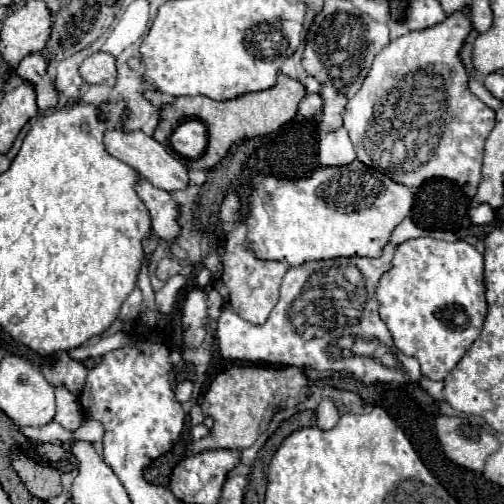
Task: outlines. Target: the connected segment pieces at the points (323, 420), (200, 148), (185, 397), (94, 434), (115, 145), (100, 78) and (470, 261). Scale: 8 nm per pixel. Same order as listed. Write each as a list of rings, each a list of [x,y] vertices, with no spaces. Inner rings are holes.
[[[322,399],[318,409],[316,409],[316,421],[318,421],[318,427],[320,429],[332,429],[340,419],[340,413],[338,413],[338,407],[332,399]]]
[[[200,119],[180,121],[170,135],[170,145],[182,157],[200,157],[206,149],[206,125]]]
[[[182,381],[182,383],[178,383],[178,387],[176,387],[176,399],[180,401],[180,403],[186,403],[186,401],[190,401],[190,397],[192,397],[192,389],[194,389],[194,383],[192,381]]]
[[[84,418],[82,425],[75,432],[70,433],[74,433],[74,440],[83,440],[91,443],[101,442],[104,435],[104,427],[98,421]]]
[[[110,129],[104,135],[104,145],[110,155],[116,159],[124,161],[132,169],[136,169],[142,177],[146,177],[154,187],[164,189],[164,191],[176,191],[176,189],[186,189],[188,187],[188,169],[166,151],[154,137],[142,133],[142,131],[124,131],[124,129]]]
[[[94,53],[80,65],[80,75],[88,85],[108,85],[116,83],[116,59],[108,53]]]
[[[418,237],[398,245],[390,271],[382,275],[376,291],[378,311],[394,337],[394,345],[408,357],[418,359],[422,375],[432,381],[442,381],[470,345],[478,339],[486,319],[486,287],[484,259],[474,245],[466,241],[440,241],[434,237]]]

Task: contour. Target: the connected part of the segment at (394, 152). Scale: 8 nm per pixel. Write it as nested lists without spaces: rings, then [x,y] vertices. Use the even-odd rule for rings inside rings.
[[[456,11],[434,27],[408,31],[406,35],[392,39],[374,59],[360,91],[344,109],[344,129],[348,131],[356,147],[356,155],[364,165],[386,171],[390,179],[406,187],[416,189],[432,177],[444,177],[456,181],[468,197],[476,195],[484,141],[496,123],[496,113],[468,89],[470,75],[460,59],[460,51],[470,31],[472,23],[468,11]]]

